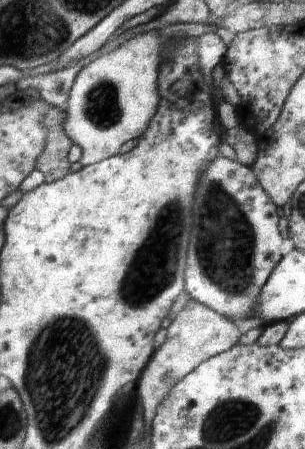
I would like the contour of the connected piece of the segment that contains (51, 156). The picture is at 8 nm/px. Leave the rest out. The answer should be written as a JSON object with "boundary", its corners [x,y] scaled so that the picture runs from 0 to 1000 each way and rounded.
{"boundary":[[[170,238],[151,261],[157,323],[141,345],[128,350],[121,372],[164,408],[210,399],[236,385],[230,336],[243,327],[243,314],[223,296],[220,269],[223,252],[187,238]]]}

